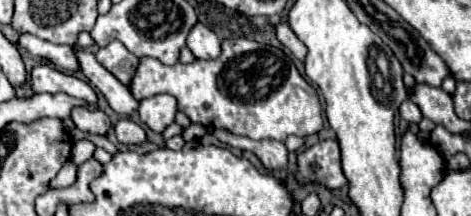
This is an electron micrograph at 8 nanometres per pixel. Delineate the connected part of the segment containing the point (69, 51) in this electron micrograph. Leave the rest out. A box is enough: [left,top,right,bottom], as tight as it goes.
[19,33,79,73]

